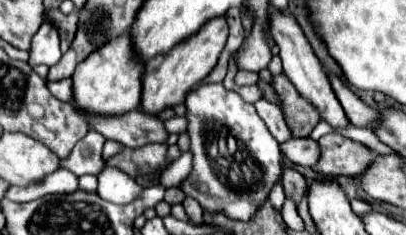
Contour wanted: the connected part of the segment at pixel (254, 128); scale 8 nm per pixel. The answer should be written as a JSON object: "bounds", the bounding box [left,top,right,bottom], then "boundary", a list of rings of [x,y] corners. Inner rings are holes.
{"bounds":[180,83,281,219],"boundary":[[[201,83],[193,89],[187,99],[187,119],[193,151],[193,167],[190,175],[182,182],[180,188],[187,197],[197,199],[207,211],[223,211],[231,219],[251,219],[259,203],[267,201],[269,191],[277,177],[281,175],[281,149],[275,137],[265,127],[263,119],[257,115],[255,107],[245,103],[235,91],[227,91],[223,83]]]}

